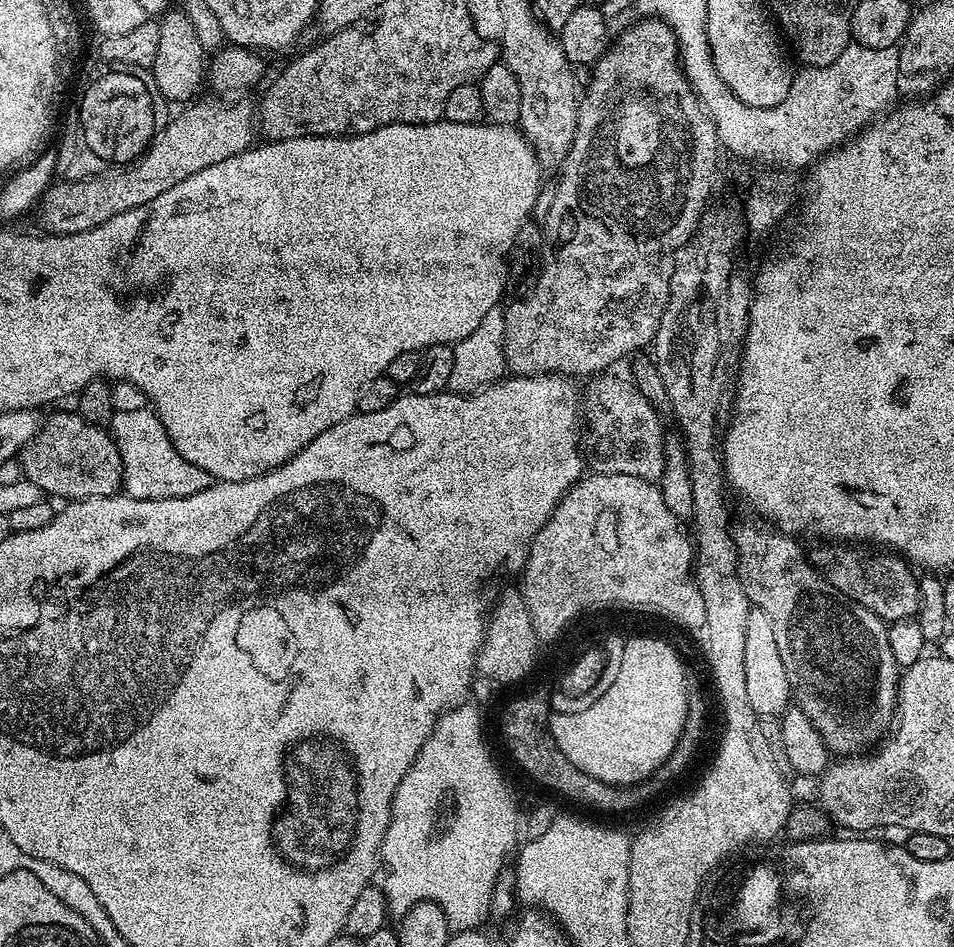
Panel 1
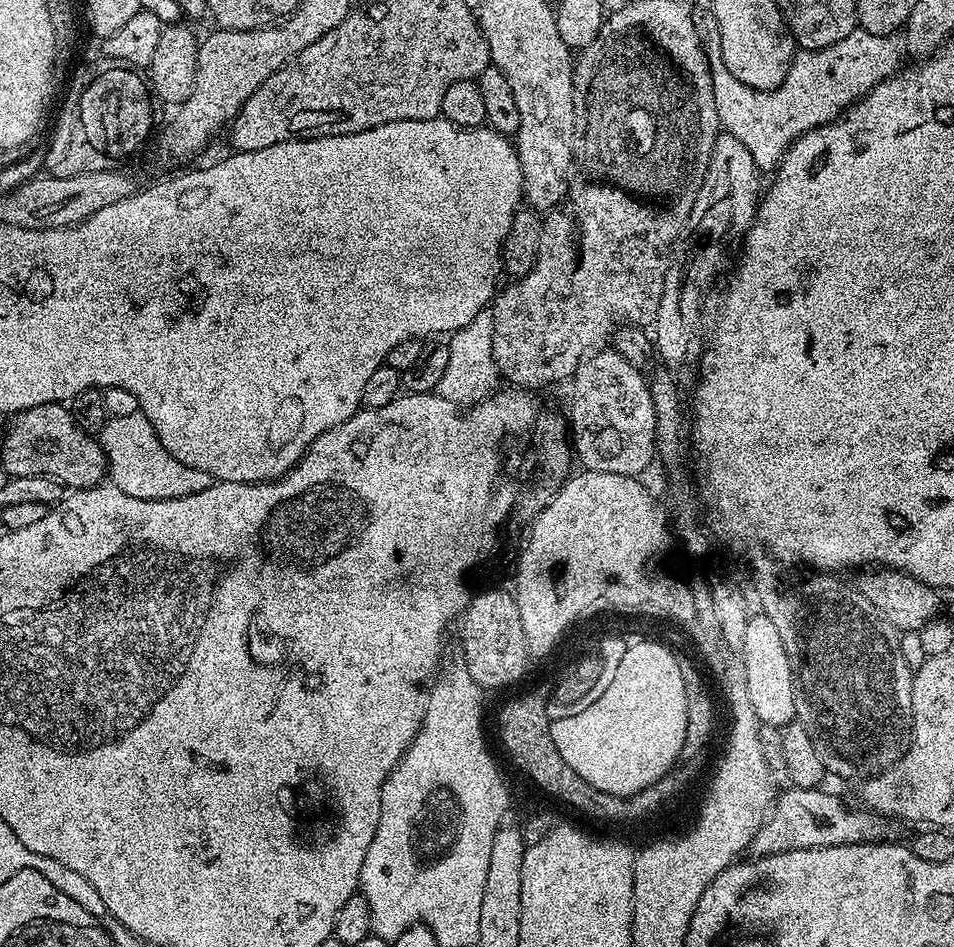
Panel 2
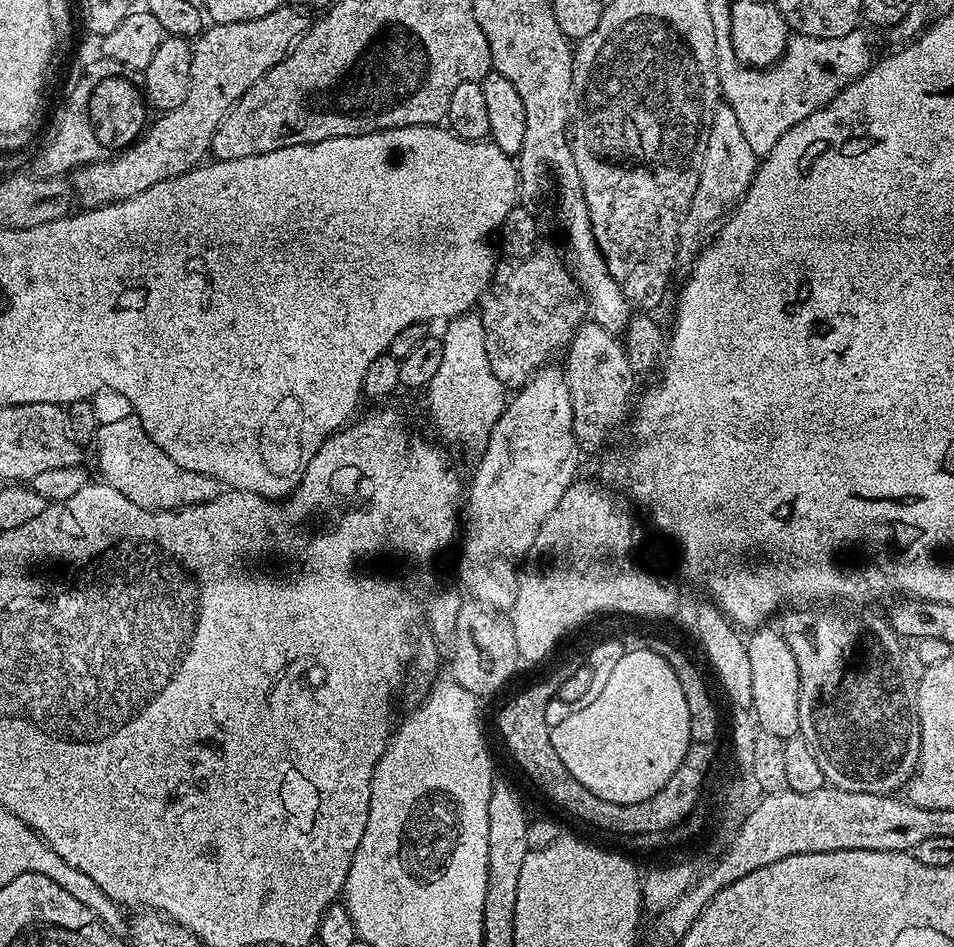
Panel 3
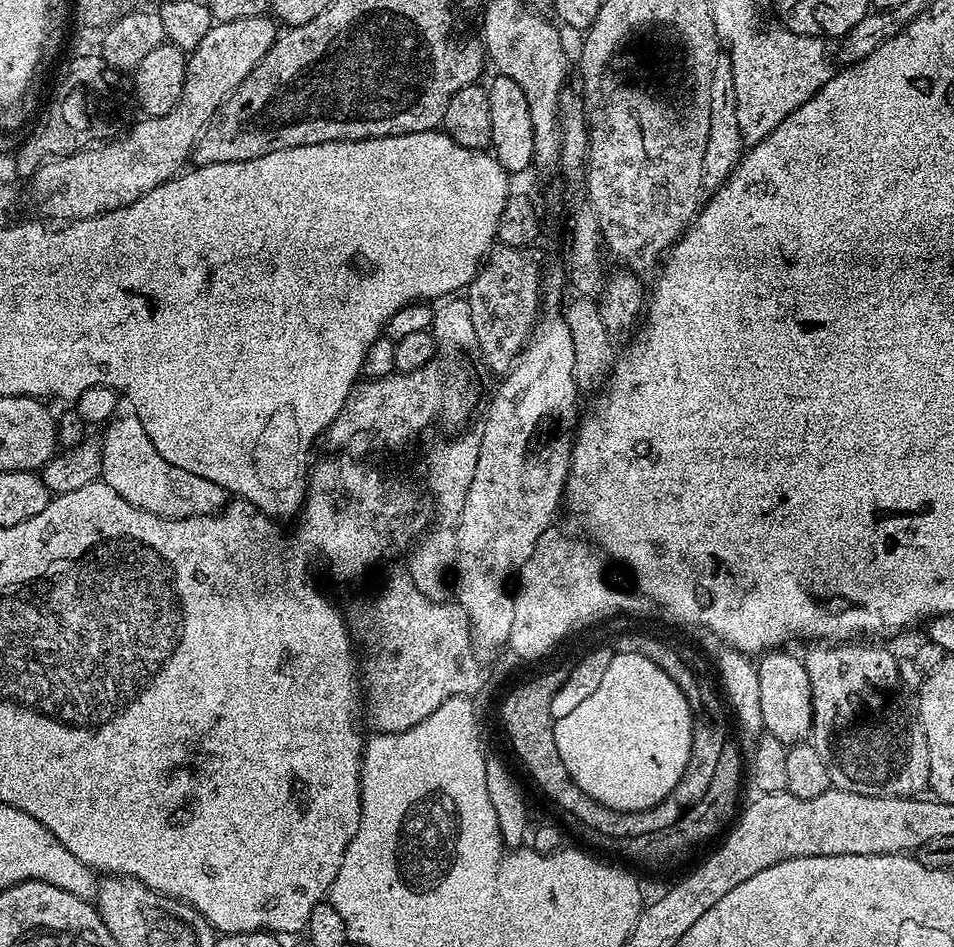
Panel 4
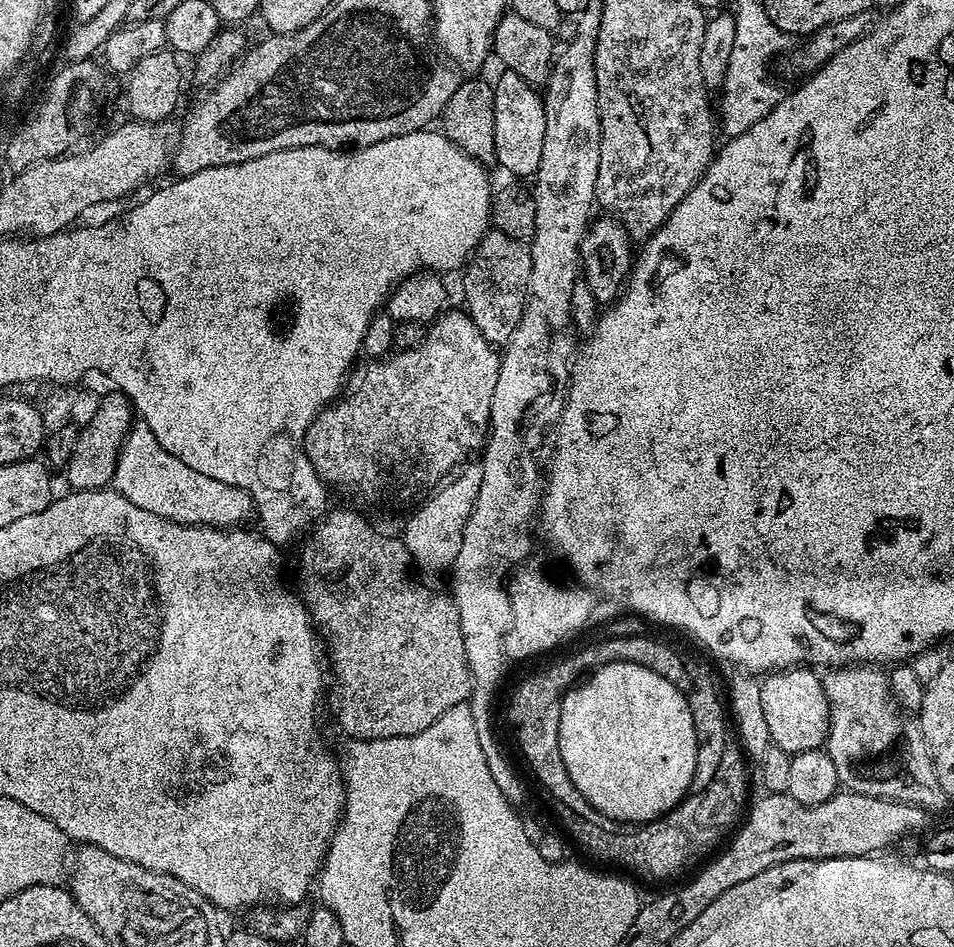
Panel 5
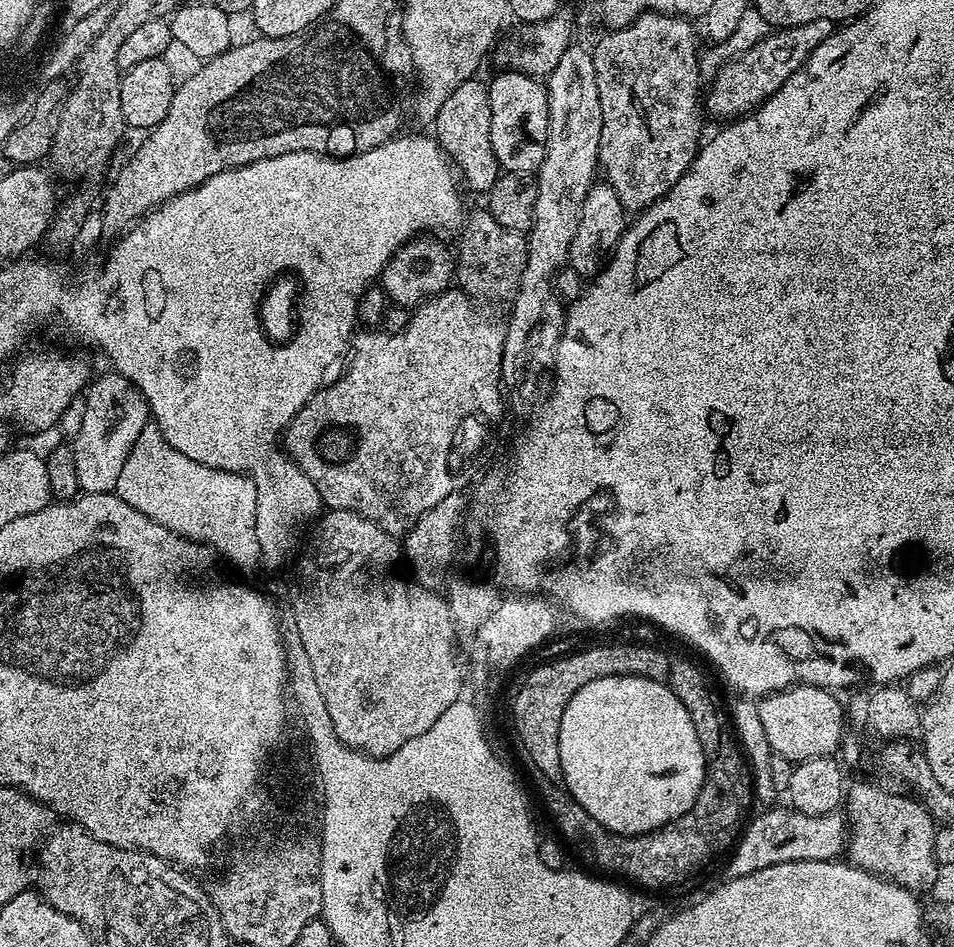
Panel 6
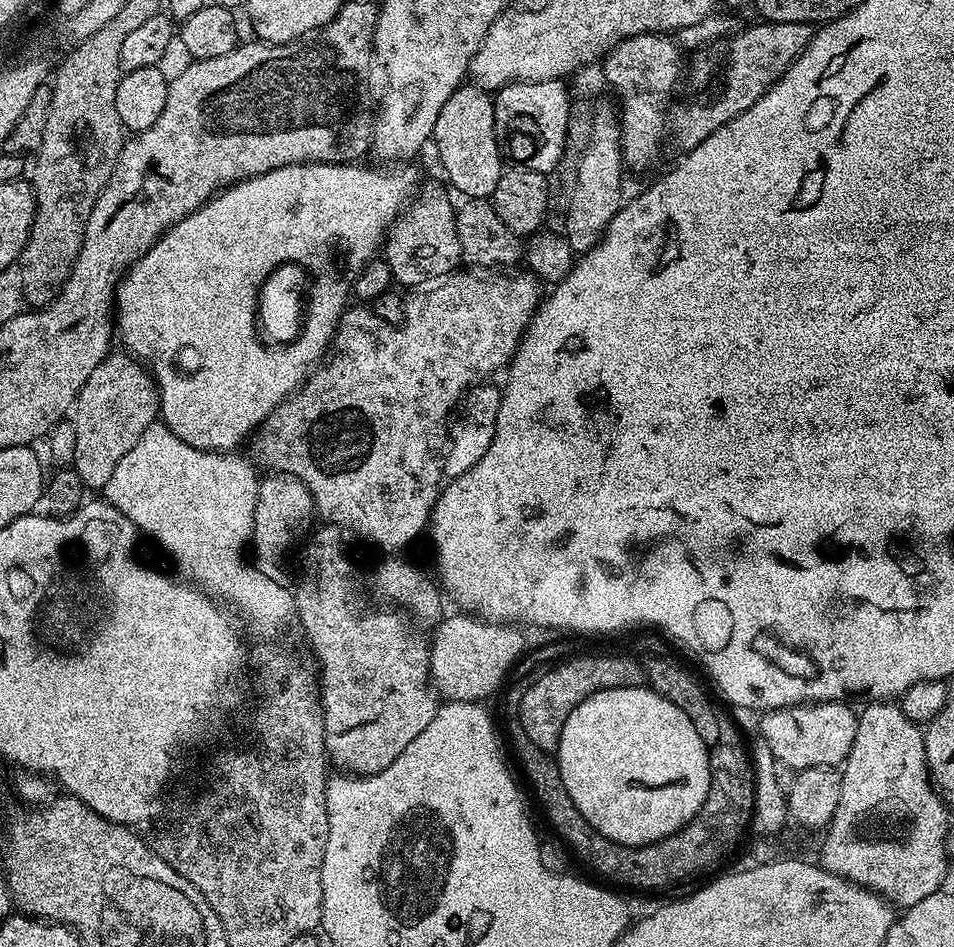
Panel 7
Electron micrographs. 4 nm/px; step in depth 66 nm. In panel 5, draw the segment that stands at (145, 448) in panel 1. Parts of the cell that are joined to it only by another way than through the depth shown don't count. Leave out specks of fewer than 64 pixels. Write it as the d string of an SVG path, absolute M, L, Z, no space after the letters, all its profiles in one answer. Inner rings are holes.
M142 422L133 423L120 449L120 457L116 460L115 491L121 492L134 506L142 506L142 510L150 510L150 514L158 514L164 520L172 520L176 524L199 524L221 530L231 530L245 523L244 519L254 512L250 494L238 486L226 486L226 482L218 482L218 478L206 478L206 474L198 474L198 470L190 470L186 462L178 462L174 454L162 450L158 446L158 438Z

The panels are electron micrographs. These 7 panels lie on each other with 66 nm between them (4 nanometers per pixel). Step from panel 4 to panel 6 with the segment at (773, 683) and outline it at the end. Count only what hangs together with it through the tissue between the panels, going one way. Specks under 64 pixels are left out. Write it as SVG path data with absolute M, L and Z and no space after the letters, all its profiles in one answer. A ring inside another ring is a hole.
M795 684L781 692L759 697L756 709L766 738L777 757L799 762L832 756L841 747L844 736L844 708L835 691L809 684Z

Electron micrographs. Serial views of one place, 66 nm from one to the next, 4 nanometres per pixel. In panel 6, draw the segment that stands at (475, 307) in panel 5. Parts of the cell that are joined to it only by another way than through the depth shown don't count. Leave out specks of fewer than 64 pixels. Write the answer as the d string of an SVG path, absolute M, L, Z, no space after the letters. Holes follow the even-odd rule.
M486 210L467 217L458 233L460 252L454 256L454 280L459 291L467 293L473 301L511 301L520 289L520 273L528 257L528 241L519 232L506 230Z

